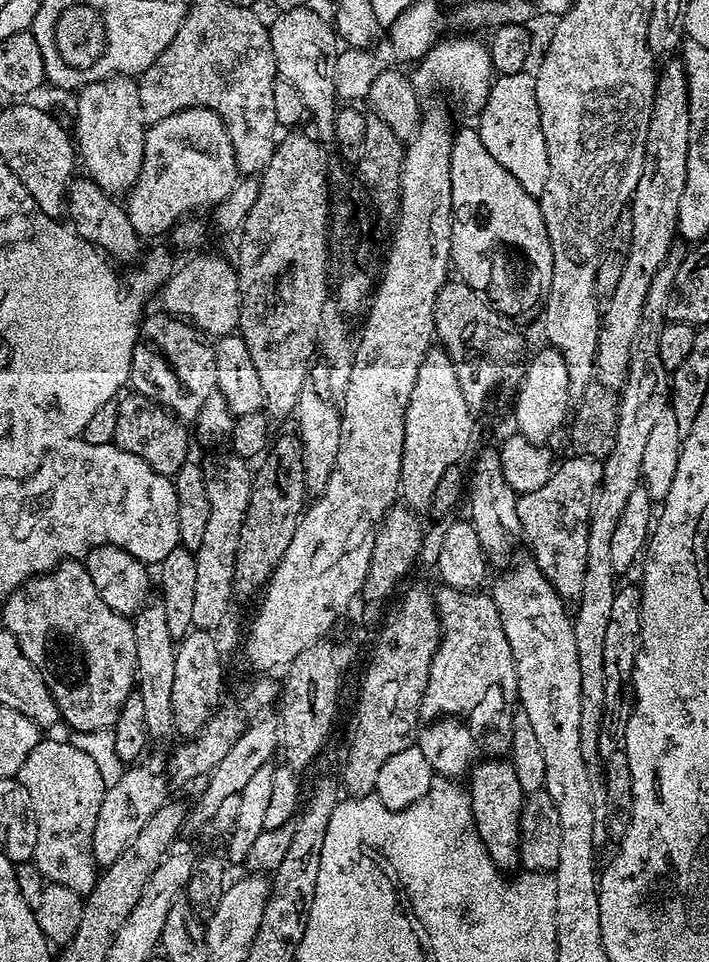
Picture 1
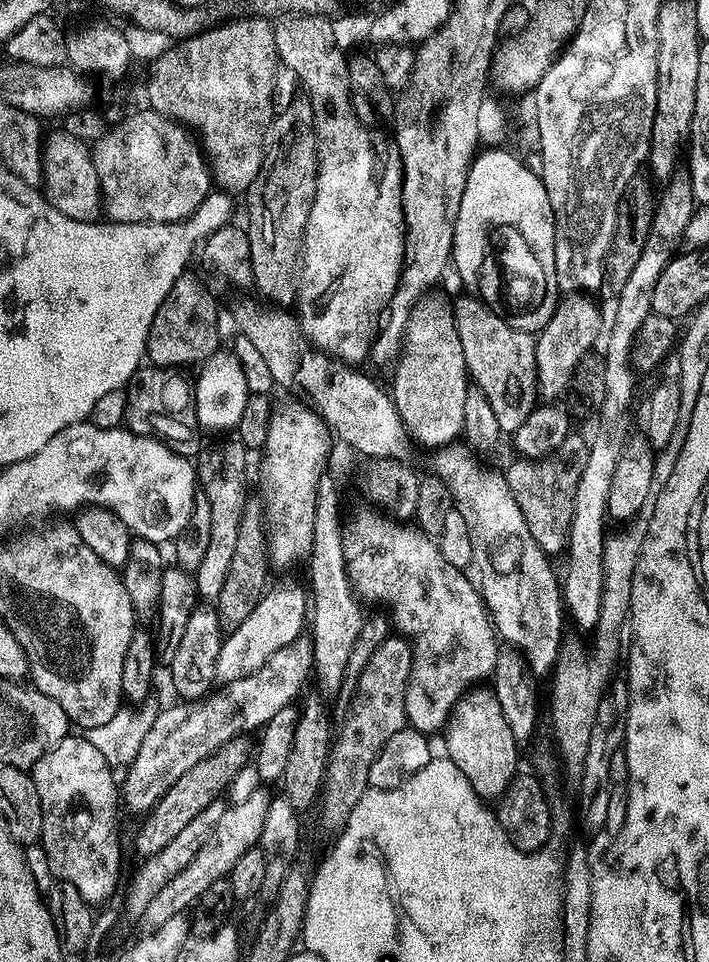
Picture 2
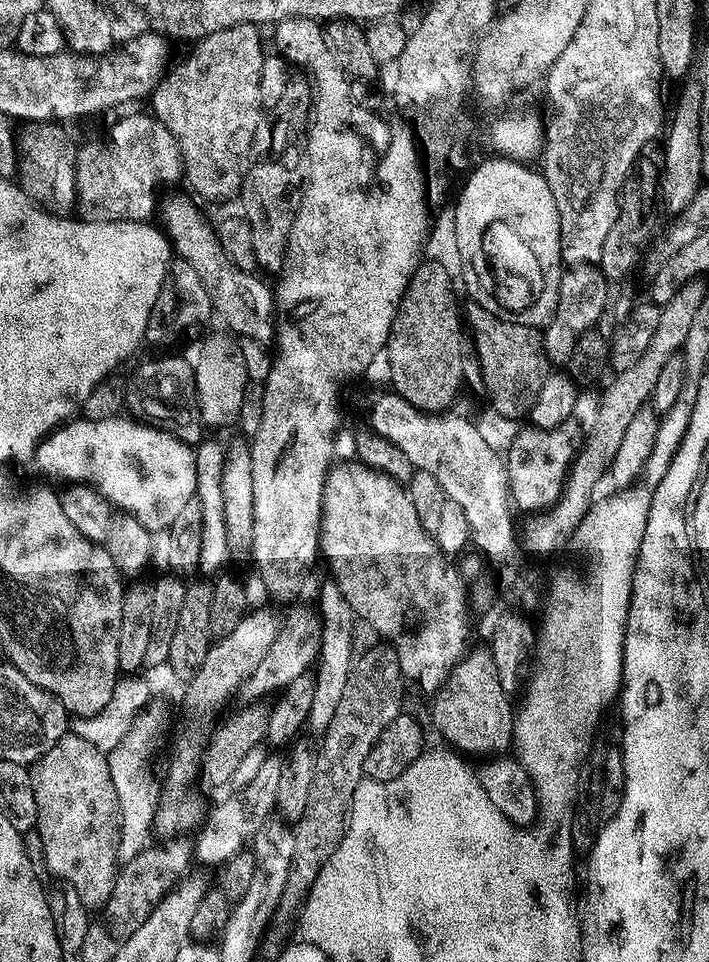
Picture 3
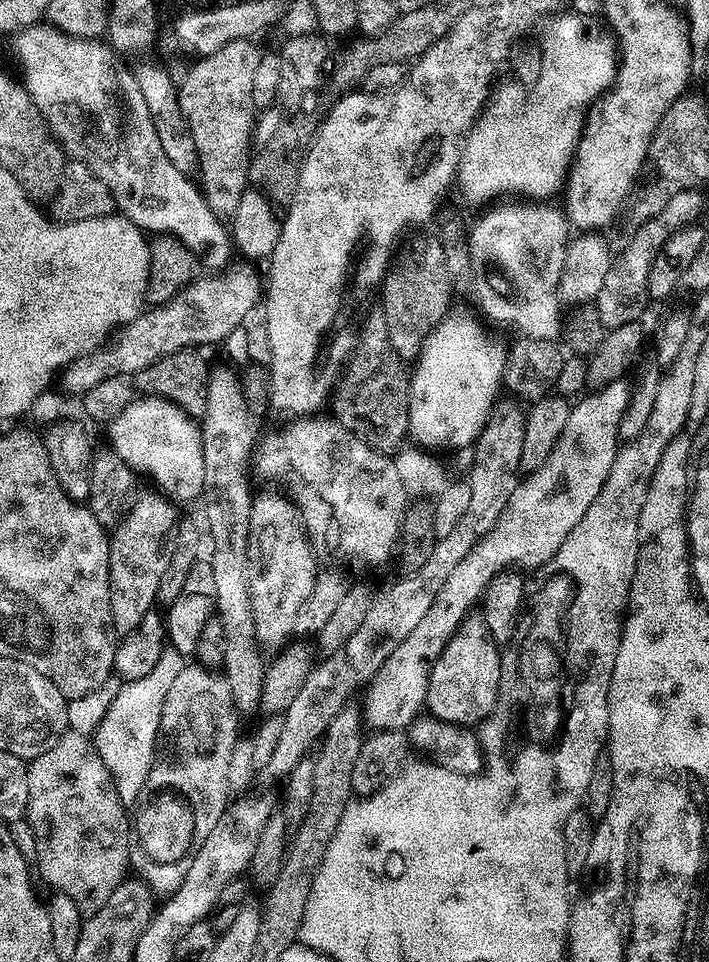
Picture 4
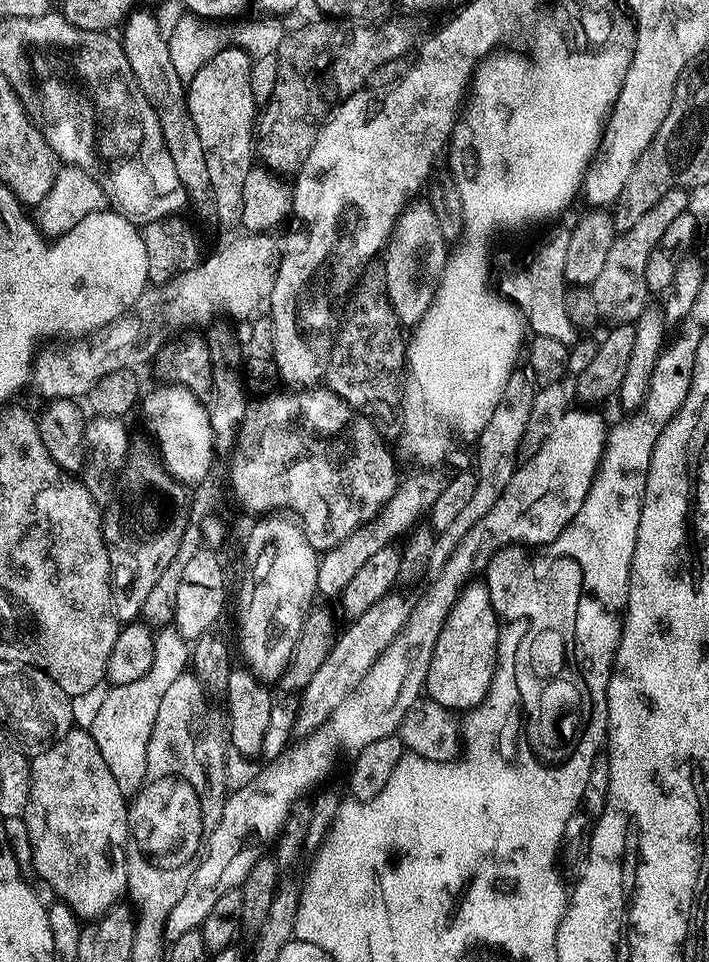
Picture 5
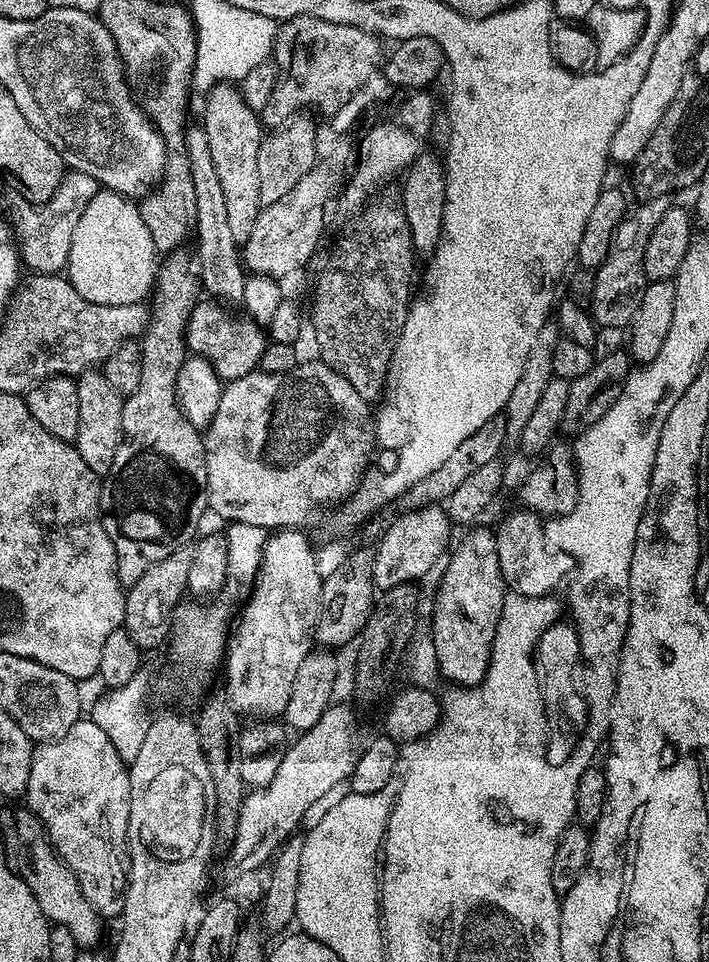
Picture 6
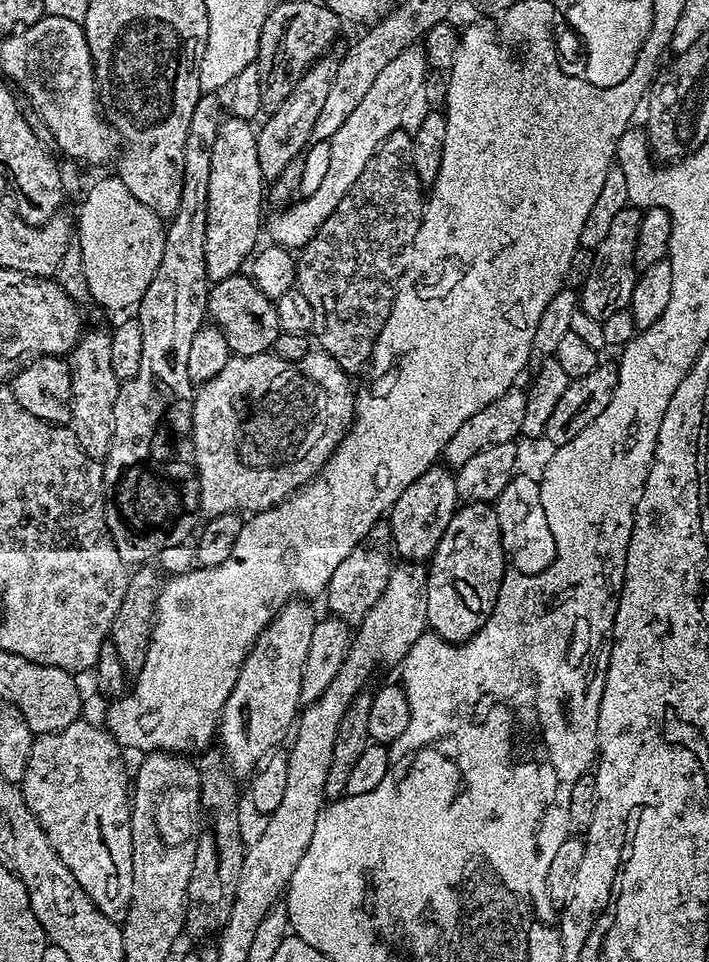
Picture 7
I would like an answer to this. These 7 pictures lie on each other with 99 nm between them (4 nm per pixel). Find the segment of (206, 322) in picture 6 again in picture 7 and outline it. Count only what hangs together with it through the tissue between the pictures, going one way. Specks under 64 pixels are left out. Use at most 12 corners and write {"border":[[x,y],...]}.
{"border":[[240,272],[209,287],[207,315],[229,351],[269,351],[275,301]]}

